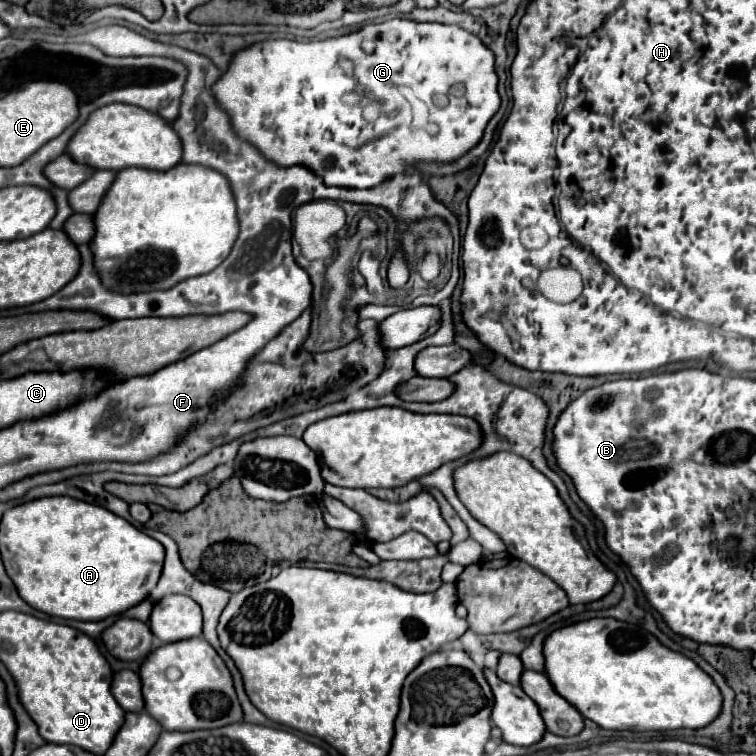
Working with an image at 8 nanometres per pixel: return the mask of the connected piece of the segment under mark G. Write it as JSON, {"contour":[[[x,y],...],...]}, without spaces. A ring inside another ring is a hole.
{"contour":[[[392,19],[380,25],[364,25],[360,31],[354,31],[344,37],[332,37],[325,40],[310,42],[288,41],[288,39],[270,39],[264,43],[256,43],[244,51],[238,51],[228,67],[228,71],[214,83],[214,97],[218,105],[230,115],[232,127],[252,145],[256,145],[270,161],[276,161],[276,165],[304,165],[312,169],[316,175],[324,179],[326,185],[336,185],[336,187],[372,187],[384,181],[384,177],[394,177],[396,173],[404,173],[406,169],[412,169],[412,163],[418,159],[436,159],[436,161],[454,161],[456,157],[462,157],[470,145],[476,145],[480,141],[480,133],[484,133],[484,125],[492,119],[492,115],[500,107],[500,95],[496,91],[498,77],[494,73],[494,57],[488,47],[482,45],[482,41],[464,31],[458,25],[442,25],[442,23],[414,23],[408,19]],[[342,61],[348,61],[354,65],[352,73],[346,75],[341,67]],[[360,89],[363,93],[374,95],[376,103],[381,107],[381,115],[376,121],[371,122],[371,101],[362,97],[357,104],[349,104],[342,100],[347,94],[354,93]]]}

